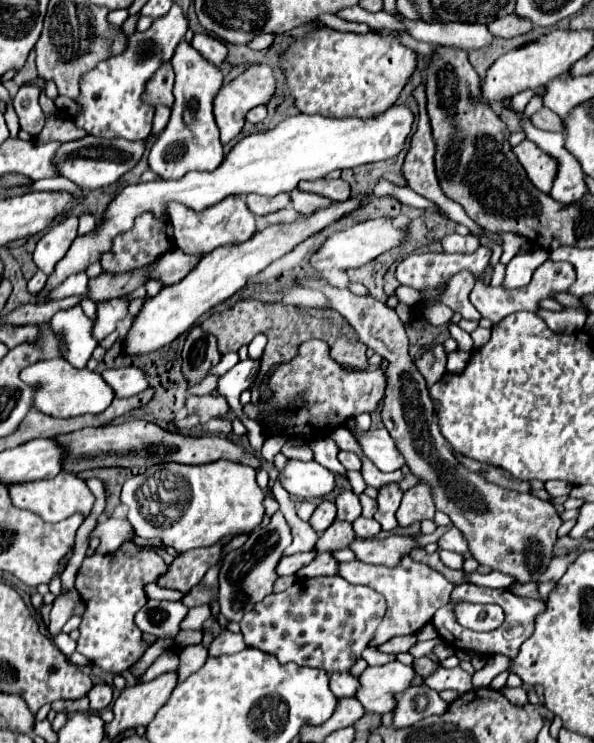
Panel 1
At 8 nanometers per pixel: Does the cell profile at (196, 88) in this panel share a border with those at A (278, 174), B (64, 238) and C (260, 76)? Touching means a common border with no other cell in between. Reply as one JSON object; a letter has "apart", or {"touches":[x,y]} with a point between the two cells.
{"A":{"touches":[193,170]},"B":"apart","C":{"touches":[214,116]}}

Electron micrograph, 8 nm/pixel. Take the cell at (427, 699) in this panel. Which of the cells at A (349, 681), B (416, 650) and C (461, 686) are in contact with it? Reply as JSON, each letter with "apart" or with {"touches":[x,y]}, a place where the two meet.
{"A":"apart","B":"apart","C":{"touches":[432,688]}}

